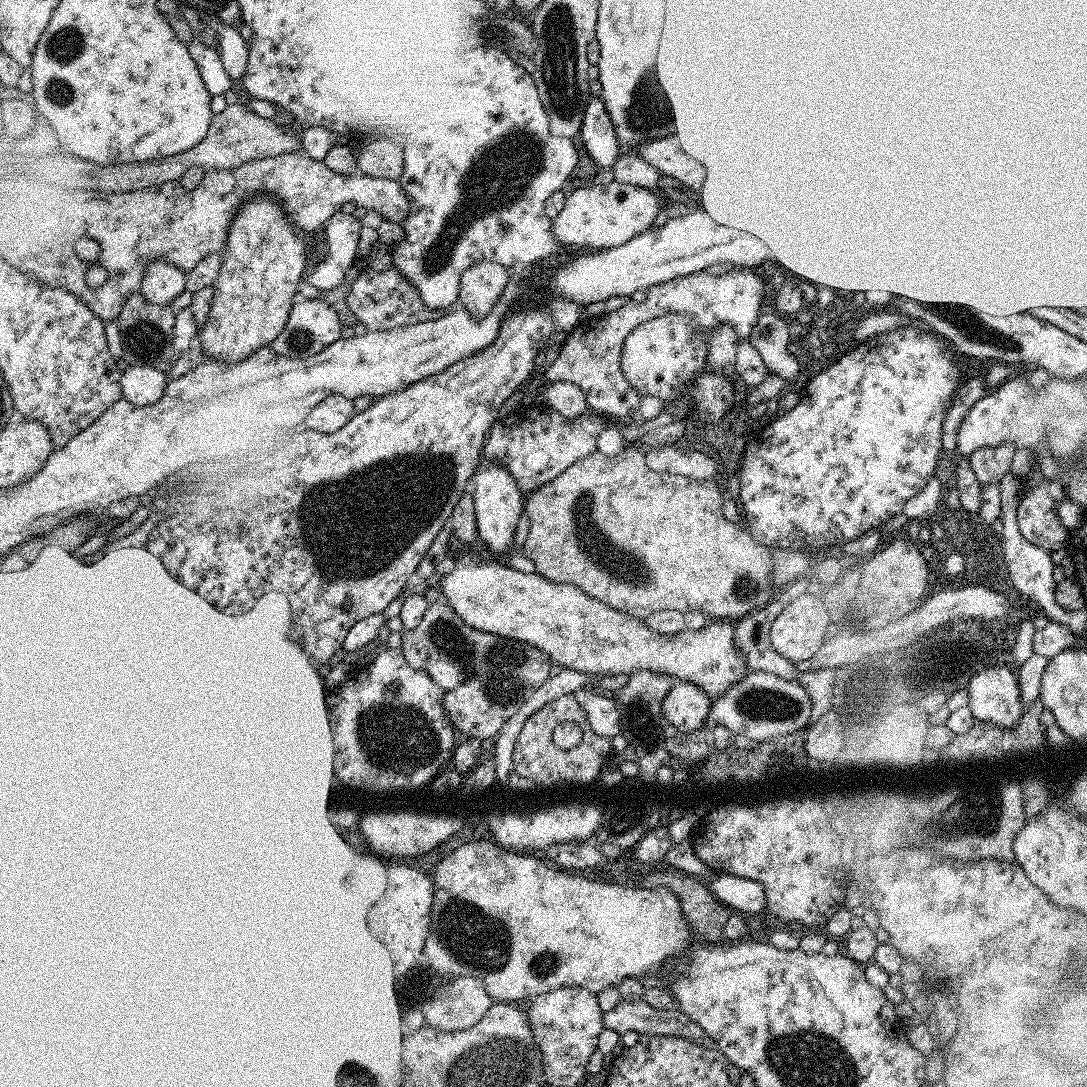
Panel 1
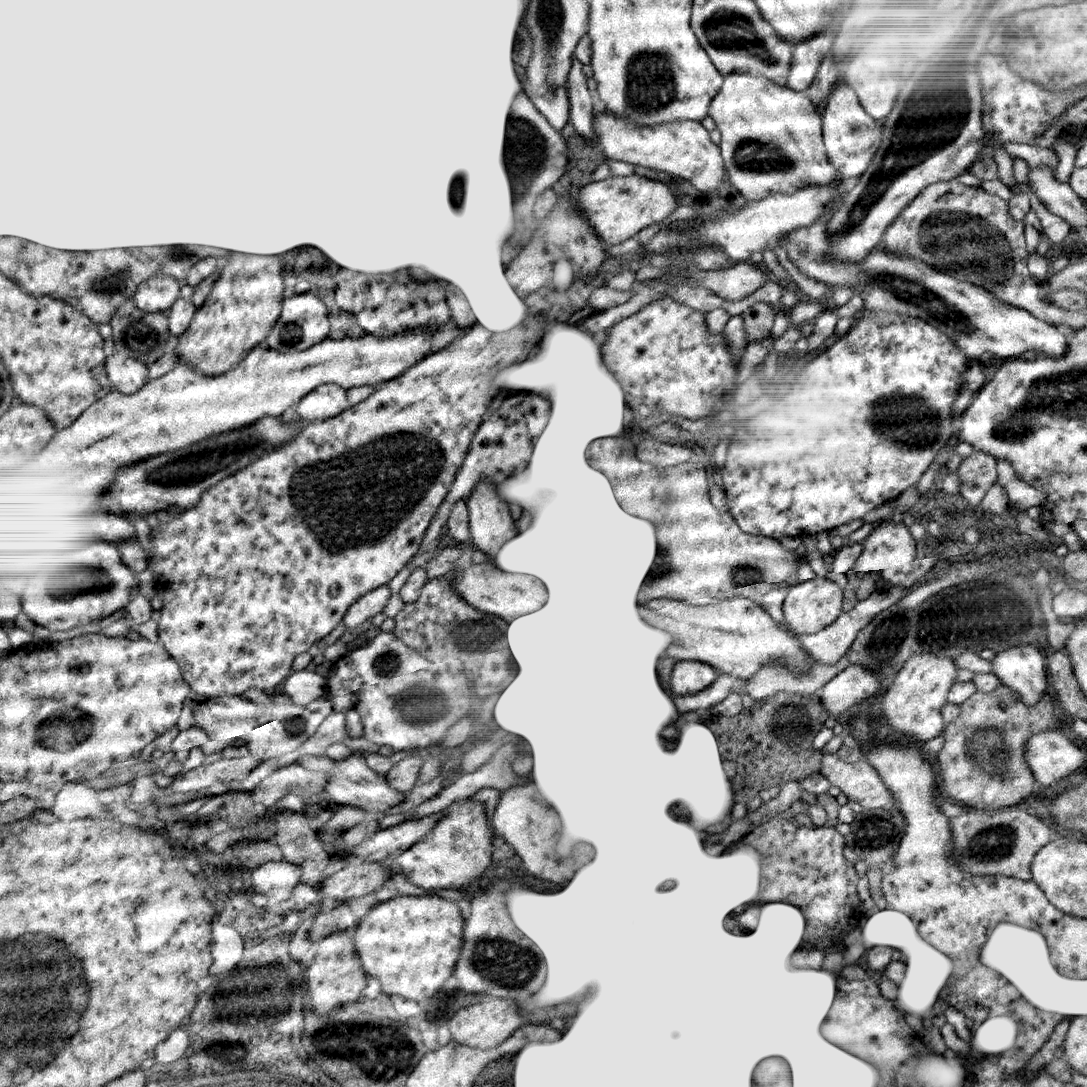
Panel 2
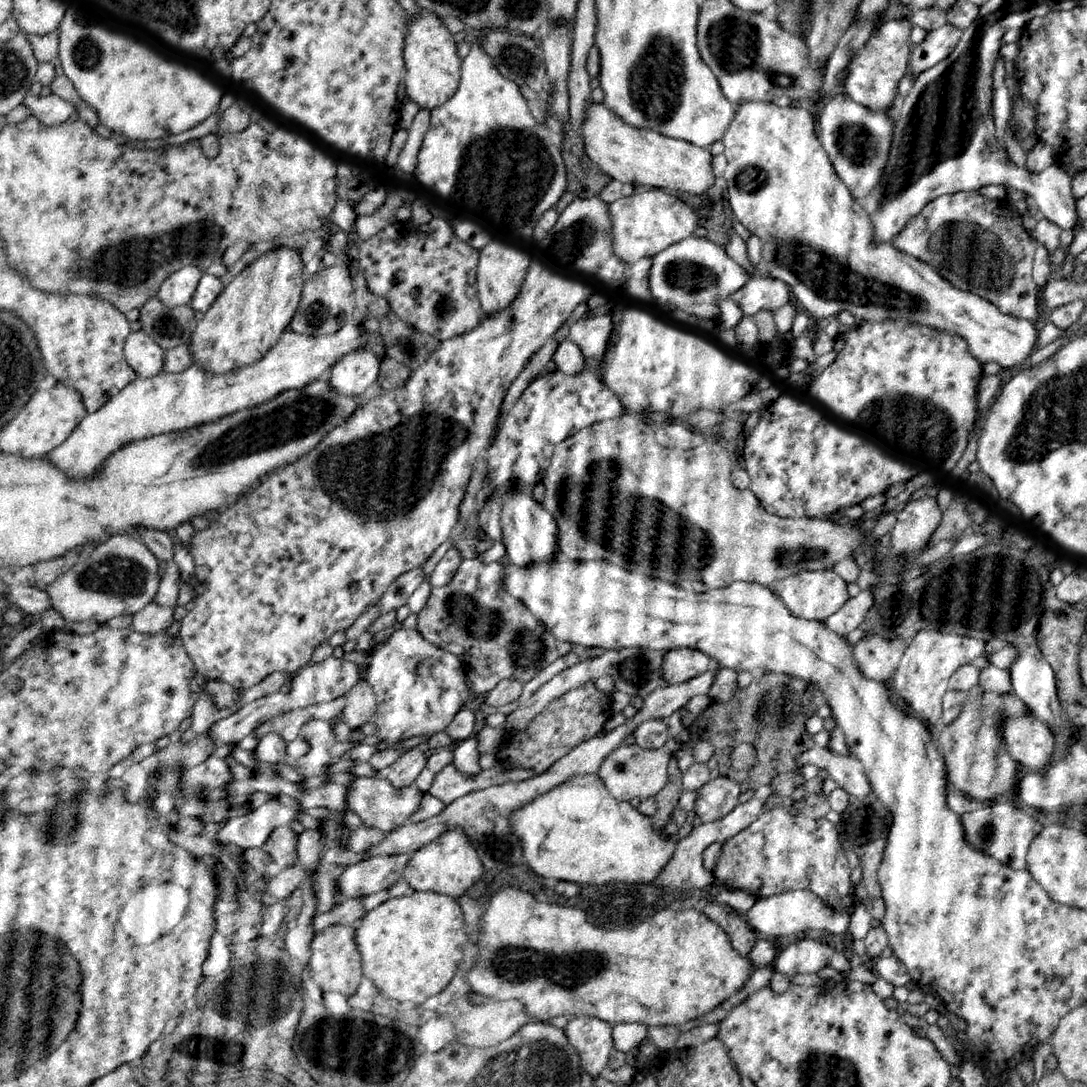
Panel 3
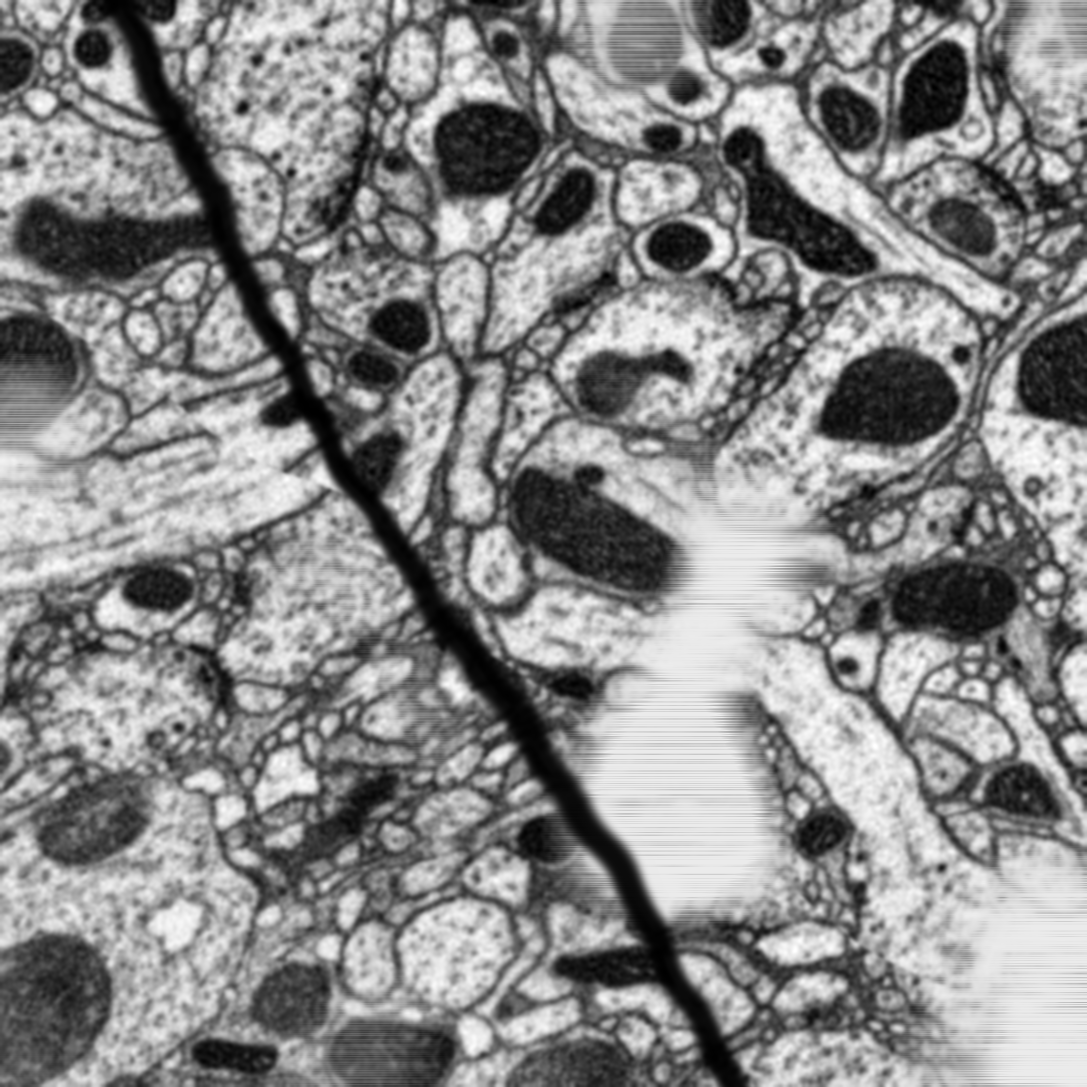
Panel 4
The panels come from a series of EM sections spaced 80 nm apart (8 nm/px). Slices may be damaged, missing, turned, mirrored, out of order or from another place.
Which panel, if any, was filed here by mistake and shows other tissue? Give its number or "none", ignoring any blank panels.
none

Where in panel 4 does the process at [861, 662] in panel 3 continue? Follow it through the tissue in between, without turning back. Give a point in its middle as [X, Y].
[855, 654]

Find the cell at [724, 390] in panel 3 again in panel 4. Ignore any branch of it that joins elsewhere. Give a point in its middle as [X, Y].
[660, 355]

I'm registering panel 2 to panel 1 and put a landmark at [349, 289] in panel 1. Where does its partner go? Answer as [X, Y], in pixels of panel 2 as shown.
[336, 285]

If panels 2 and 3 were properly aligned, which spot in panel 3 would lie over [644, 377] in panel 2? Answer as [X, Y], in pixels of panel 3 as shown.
[666, 358]

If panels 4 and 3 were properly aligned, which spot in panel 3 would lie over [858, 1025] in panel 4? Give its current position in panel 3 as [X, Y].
[865, 994]

